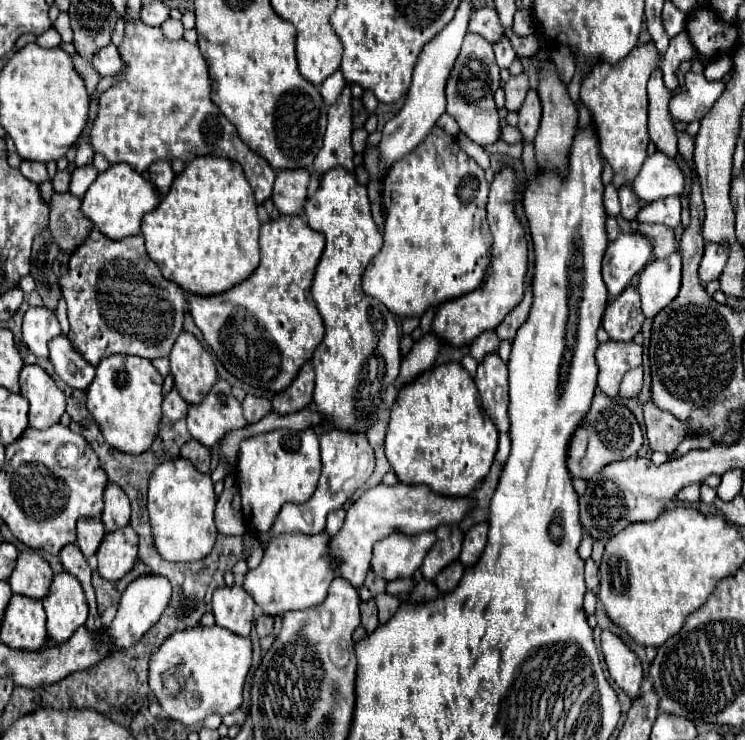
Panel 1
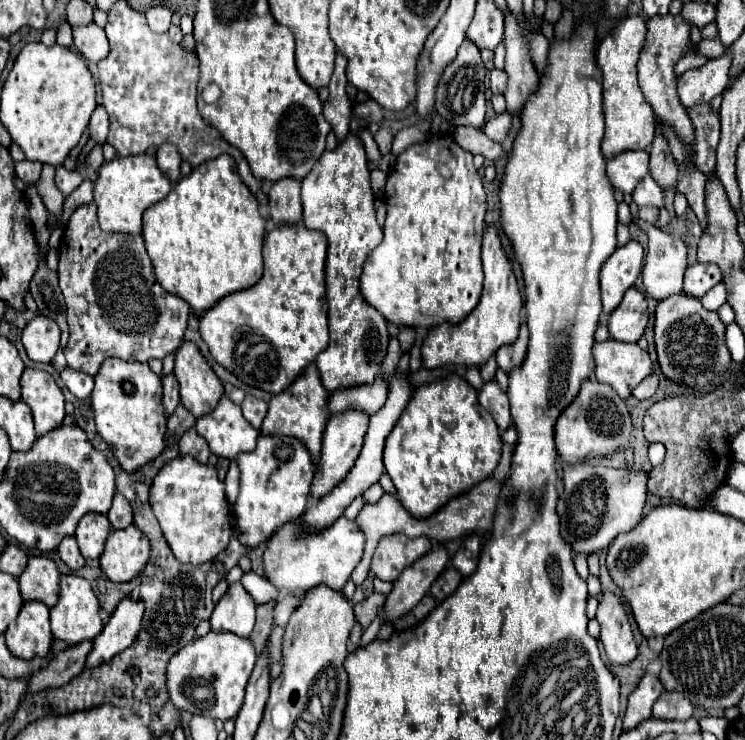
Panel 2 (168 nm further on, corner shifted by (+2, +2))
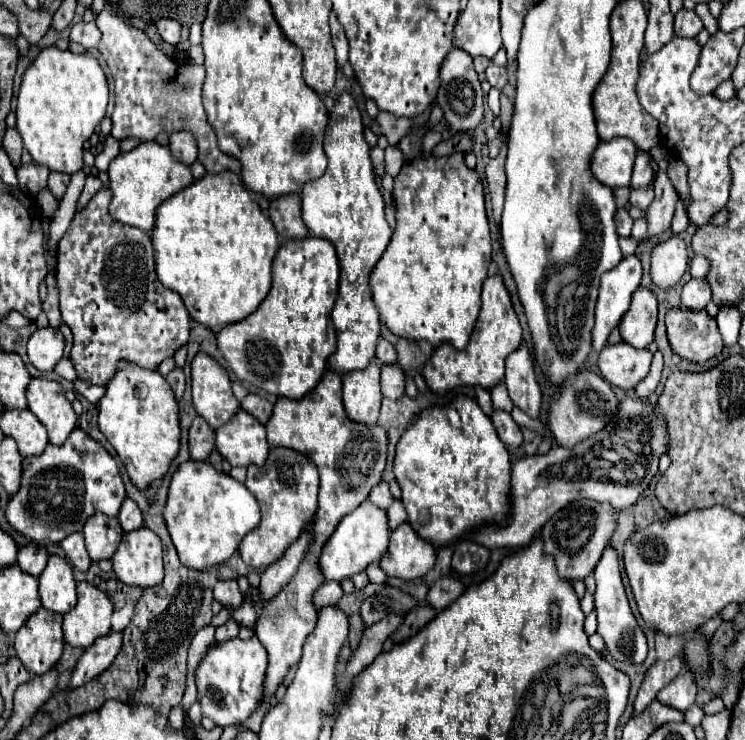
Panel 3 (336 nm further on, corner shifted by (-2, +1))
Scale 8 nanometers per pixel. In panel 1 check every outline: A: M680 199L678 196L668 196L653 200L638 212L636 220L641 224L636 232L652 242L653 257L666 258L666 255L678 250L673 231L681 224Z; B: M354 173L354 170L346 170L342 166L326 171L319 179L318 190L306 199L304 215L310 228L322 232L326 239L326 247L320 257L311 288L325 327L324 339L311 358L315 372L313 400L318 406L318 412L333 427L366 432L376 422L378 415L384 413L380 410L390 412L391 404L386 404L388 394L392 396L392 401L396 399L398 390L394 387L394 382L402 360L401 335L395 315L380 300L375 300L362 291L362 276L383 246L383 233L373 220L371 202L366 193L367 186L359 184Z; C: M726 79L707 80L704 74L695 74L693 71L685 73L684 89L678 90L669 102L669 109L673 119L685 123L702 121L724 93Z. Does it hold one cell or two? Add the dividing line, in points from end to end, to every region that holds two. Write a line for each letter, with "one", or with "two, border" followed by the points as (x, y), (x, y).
A: two, border (641, 224), (644, 222), (660, 223), (666, 225), (672, 231)
B: one
C: one

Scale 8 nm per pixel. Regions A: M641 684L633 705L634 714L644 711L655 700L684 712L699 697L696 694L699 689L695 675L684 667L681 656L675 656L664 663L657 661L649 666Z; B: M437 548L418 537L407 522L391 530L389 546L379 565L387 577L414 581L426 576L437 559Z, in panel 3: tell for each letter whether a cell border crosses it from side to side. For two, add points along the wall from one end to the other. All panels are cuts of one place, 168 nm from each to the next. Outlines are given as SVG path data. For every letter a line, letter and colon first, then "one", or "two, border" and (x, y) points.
A: two, border (684, 667), (656, 694), (657, 699)
B: one

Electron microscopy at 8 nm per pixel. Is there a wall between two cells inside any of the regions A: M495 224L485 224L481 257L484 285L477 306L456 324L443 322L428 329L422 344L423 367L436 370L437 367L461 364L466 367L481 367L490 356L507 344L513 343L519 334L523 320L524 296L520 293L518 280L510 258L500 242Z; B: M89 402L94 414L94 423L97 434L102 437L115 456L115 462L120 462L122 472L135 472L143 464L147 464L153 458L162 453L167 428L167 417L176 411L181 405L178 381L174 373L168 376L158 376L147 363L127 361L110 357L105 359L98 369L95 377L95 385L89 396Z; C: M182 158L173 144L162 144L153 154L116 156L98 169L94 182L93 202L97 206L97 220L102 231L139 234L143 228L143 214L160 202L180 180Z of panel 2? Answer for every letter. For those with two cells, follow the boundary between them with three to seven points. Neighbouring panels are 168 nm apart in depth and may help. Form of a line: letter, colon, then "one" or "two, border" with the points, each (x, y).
A: one
B: two, border (161, 378), (161, 403), (167, 416)
C: two, border (153, 153), (157, 167), (172, 185)

